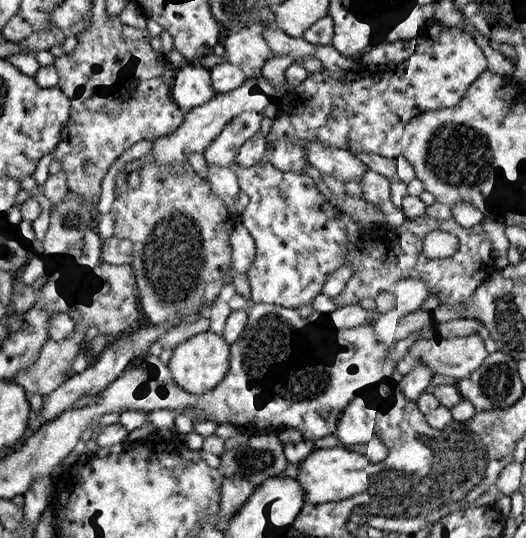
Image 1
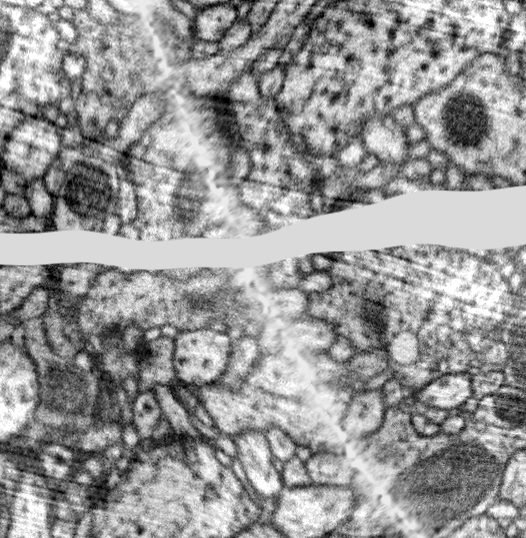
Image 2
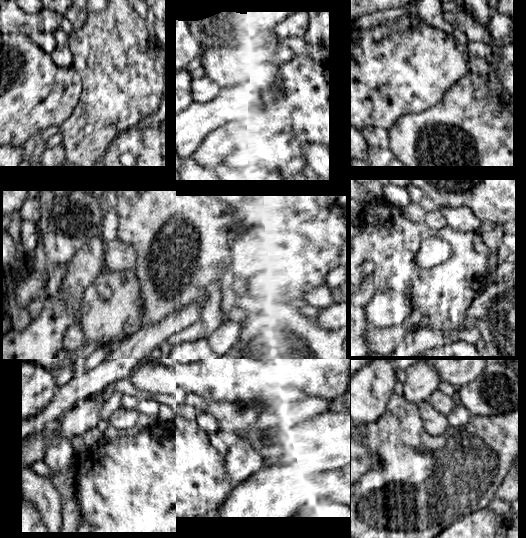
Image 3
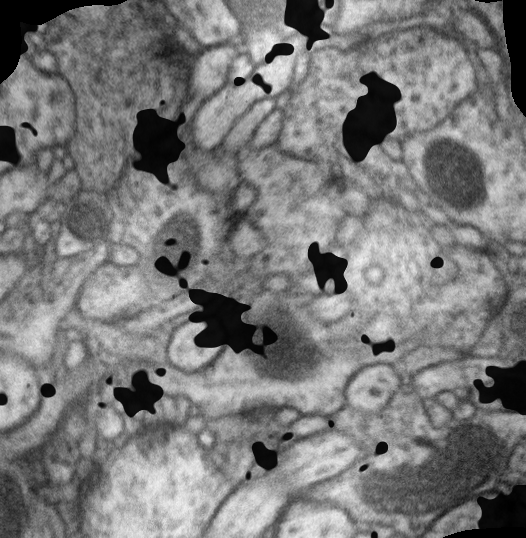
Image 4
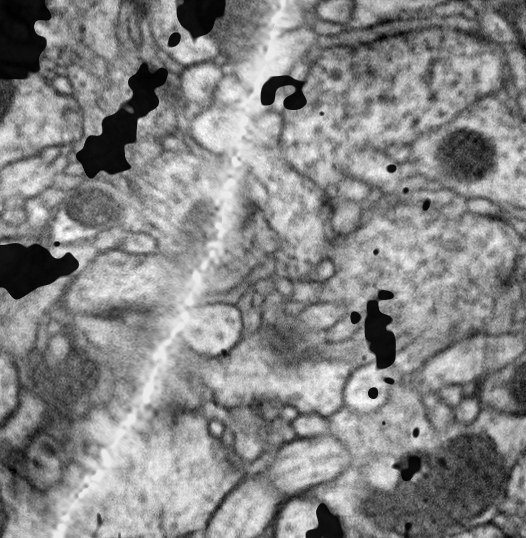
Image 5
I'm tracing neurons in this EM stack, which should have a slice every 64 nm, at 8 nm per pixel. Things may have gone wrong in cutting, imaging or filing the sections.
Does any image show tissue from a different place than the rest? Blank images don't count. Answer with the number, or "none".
none

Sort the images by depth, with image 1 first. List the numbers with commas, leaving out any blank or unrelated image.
1, 3, 4, 5, 2

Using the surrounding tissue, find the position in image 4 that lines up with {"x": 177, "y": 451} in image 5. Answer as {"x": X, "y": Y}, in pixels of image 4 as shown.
{"x": 171, "y": 465}

